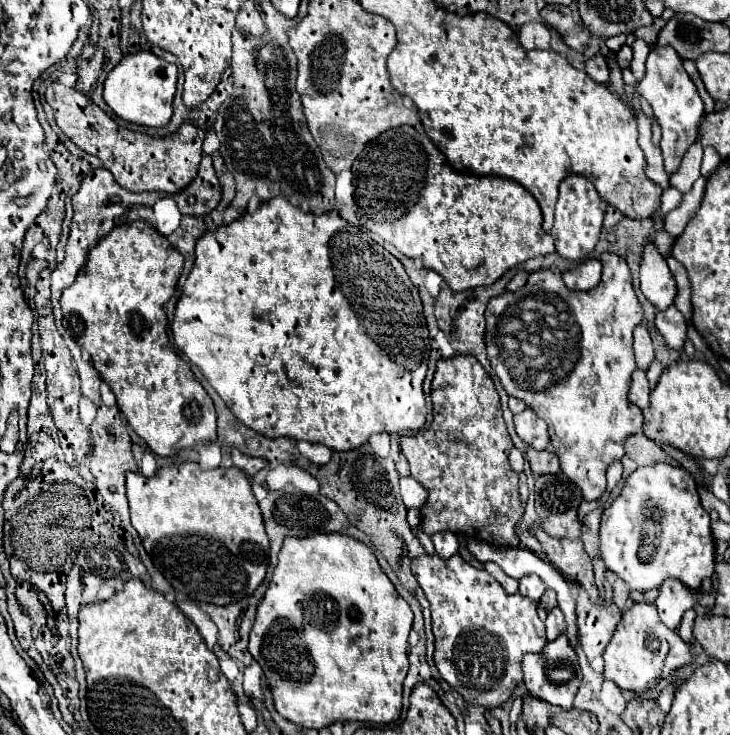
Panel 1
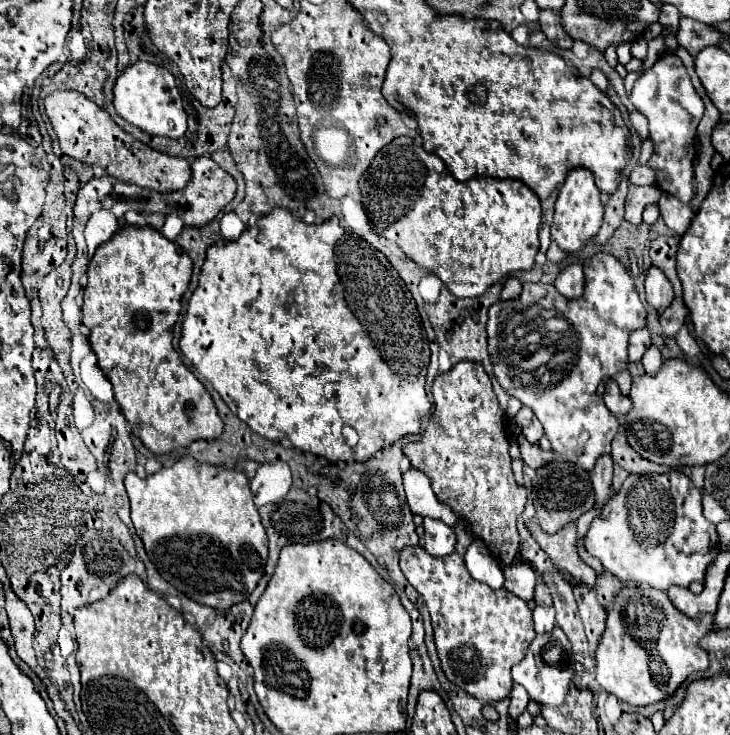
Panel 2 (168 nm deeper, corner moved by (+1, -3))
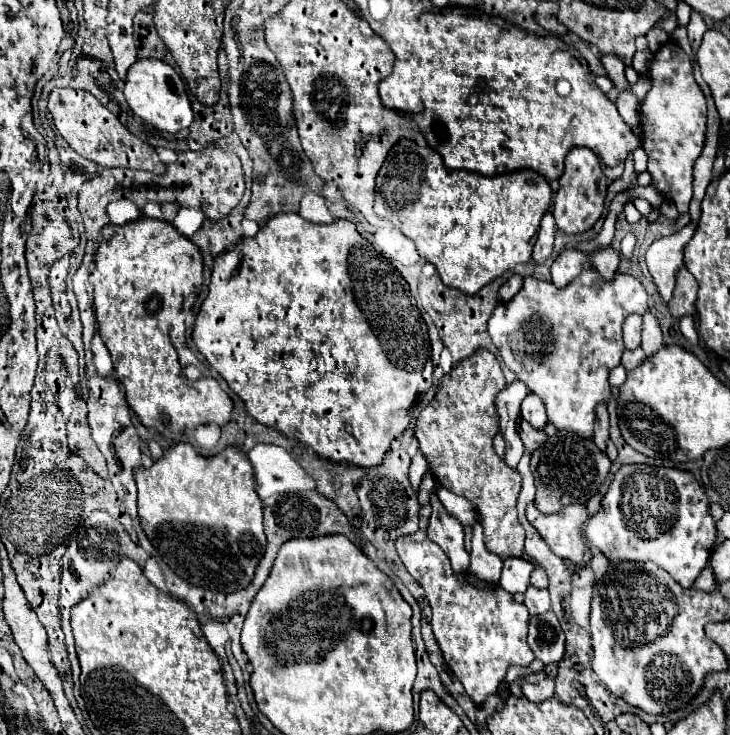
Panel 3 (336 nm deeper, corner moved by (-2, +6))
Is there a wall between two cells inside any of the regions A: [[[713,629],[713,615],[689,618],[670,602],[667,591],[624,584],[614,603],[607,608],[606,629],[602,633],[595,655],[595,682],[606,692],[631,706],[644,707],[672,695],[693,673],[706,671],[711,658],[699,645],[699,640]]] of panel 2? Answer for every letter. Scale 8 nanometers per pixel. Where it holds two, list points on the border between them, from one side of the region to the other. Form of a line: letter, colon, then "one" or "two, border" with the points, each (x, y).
A: one

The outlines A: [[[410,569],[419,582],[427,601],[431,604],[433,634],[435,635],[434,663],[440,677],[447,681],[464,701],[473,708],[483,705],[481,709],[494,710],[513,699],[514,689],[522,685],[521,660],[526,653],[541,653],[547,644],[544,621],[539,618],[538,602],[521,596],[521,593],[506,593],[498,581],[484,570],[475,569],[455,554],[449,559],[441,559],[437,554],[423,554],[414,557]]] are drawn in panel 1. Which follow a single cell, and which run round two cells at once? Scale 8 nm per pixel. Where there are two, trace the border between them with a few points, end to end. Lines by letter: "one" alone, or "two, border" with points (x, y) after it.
A: one

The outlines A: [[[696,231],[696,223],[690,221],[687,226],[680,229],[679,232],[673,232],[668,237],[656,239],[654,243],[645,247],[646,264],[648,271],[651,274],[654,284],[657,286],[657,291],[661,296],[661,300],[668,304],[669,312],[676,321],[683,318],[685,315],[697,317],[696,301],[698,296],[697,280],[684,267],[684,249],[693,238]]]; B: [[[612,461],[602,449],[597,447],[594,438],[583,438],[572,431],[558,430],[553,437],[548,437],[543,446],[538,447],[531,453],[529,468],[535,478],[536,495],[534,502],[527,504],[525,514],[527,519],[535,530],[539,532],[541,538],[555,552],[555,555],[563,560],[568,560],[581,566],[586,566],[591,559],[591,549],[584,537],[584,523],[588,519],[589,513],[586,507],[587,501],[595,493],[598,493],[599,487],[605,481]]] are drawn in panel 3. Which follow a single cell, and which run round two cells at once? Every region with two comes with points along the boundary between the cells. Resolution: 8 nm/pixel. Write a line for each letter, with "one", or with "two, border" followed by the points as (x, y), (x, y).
A: two, border (683, 265), (676, 274), (674, 289), (668, 303)
B: two, border (534, 502), (544, 514), (555, 512), (573, 502), (585, 504)

